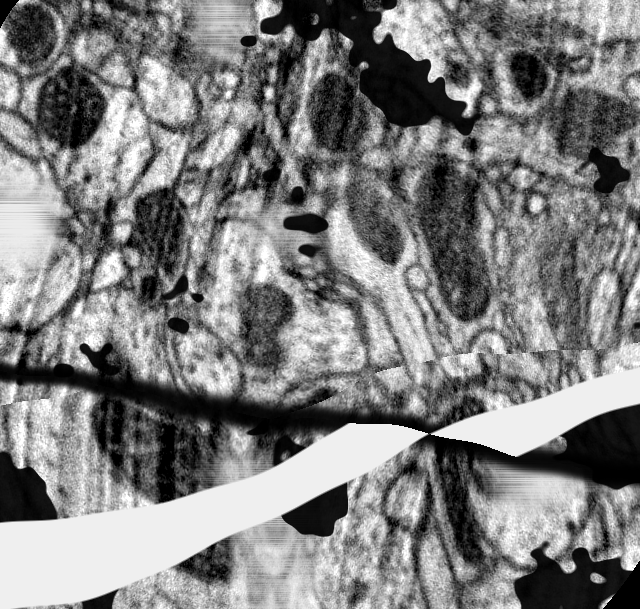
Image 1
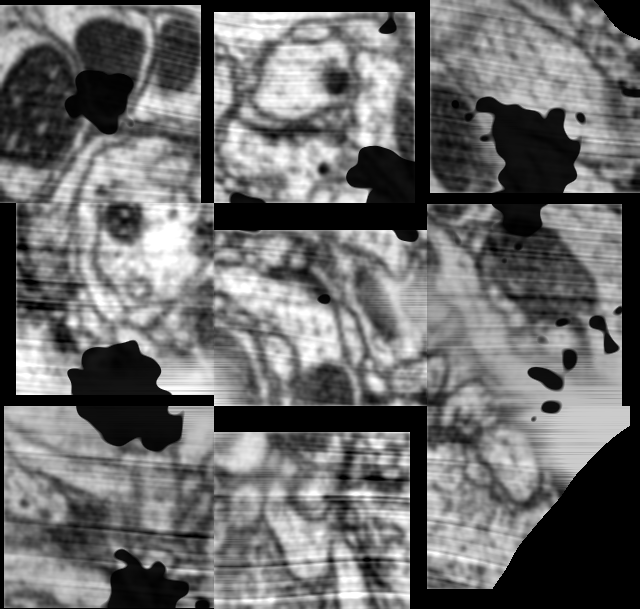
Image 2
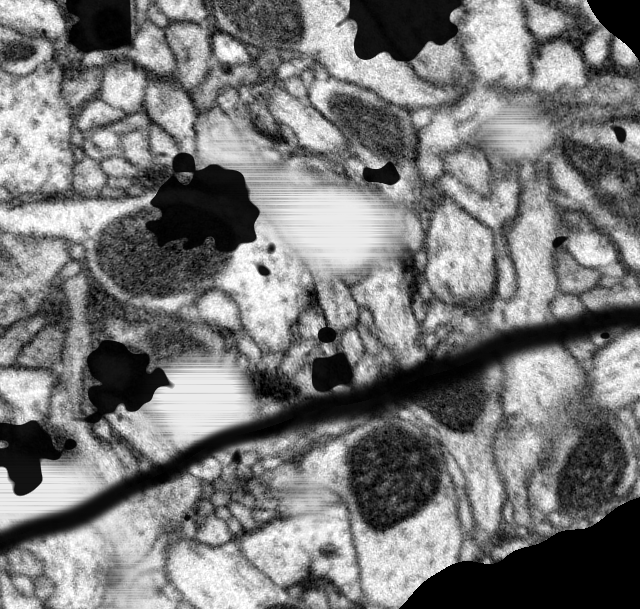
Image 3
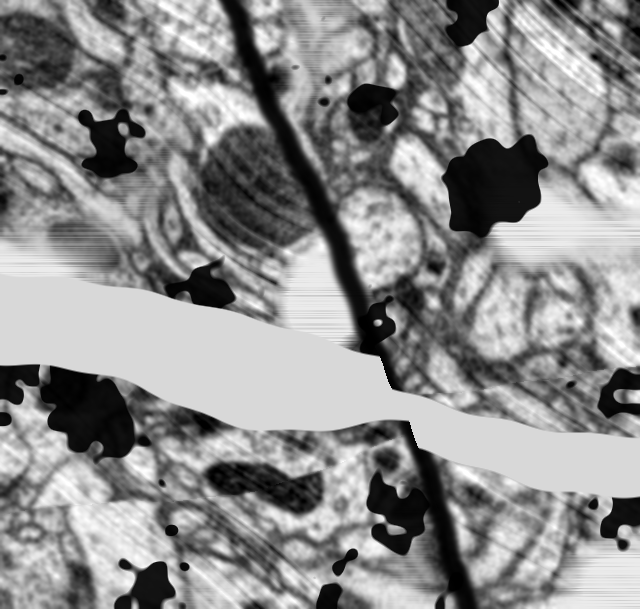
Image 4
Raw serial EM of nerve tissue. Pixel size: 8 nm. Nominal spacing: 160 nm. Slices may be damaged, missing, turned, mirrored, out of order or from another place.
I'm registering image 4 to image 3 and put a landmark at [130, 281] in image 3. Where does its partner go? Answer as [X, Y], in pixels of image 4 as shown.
[215, 197]

